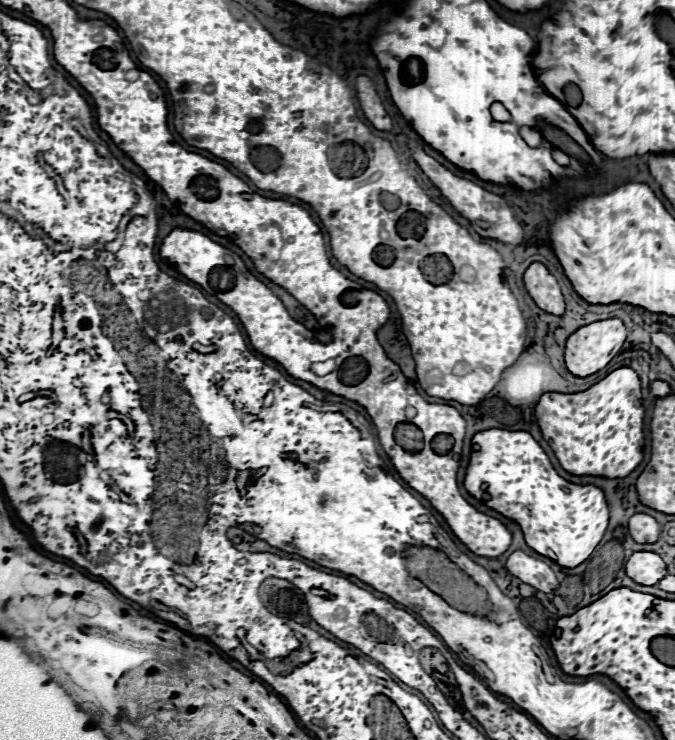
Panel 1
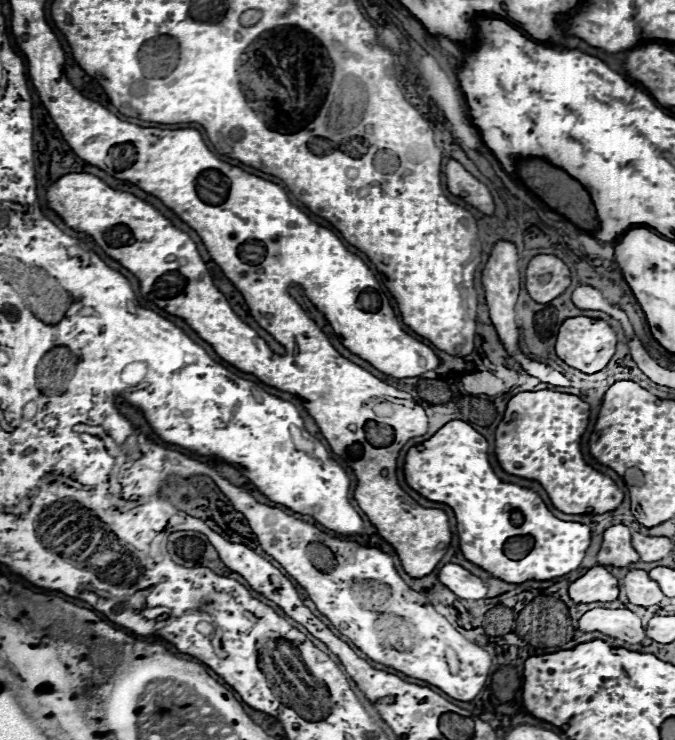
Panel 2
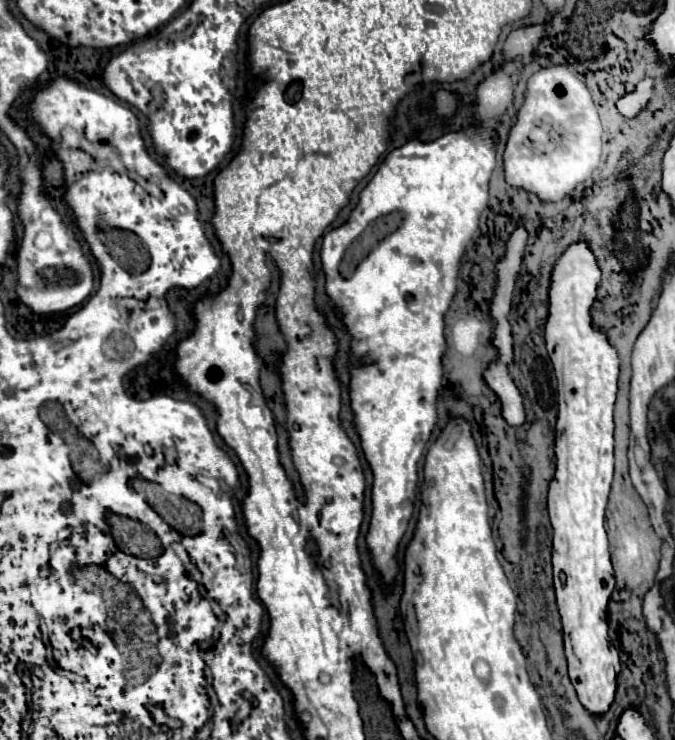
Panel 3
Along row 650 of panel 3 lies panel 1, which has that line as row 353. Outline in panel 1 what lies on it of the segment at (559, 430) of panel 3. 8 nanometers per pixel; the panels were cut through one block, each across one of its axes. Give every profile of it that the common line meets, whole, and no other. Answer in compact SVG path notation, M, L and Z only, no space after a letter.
M618 318L586 324L566 342L566 366L574 376L596 374L620 354L624 340L626 328Z

